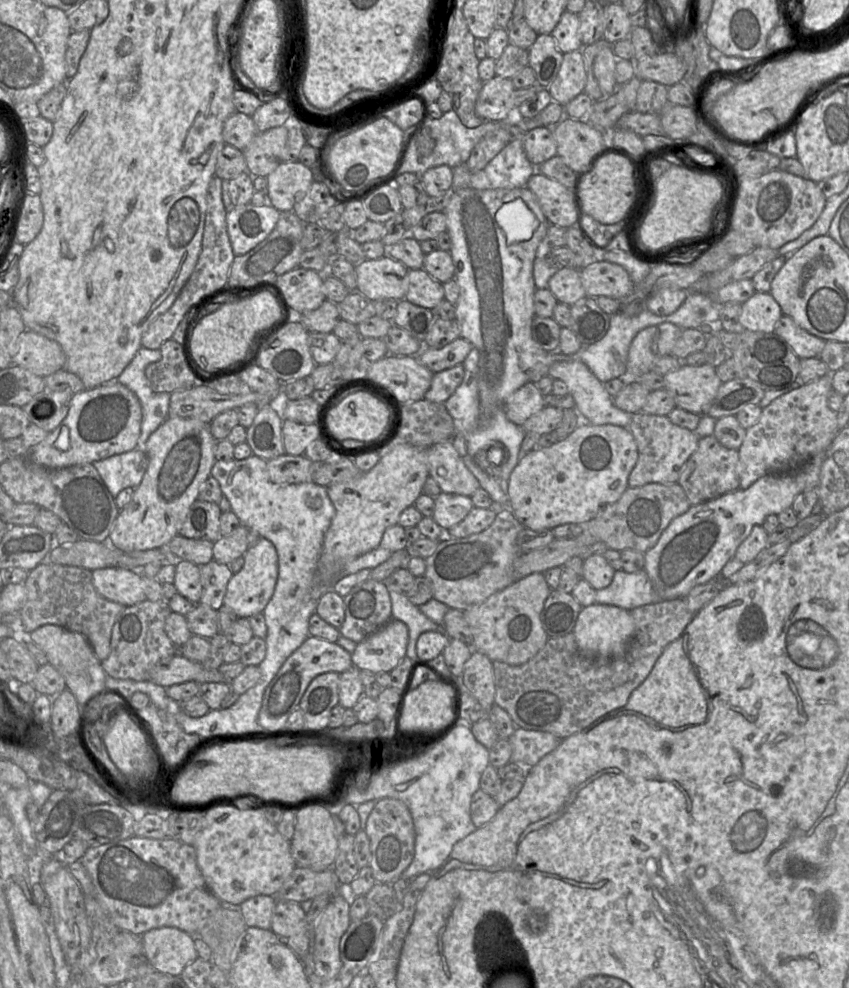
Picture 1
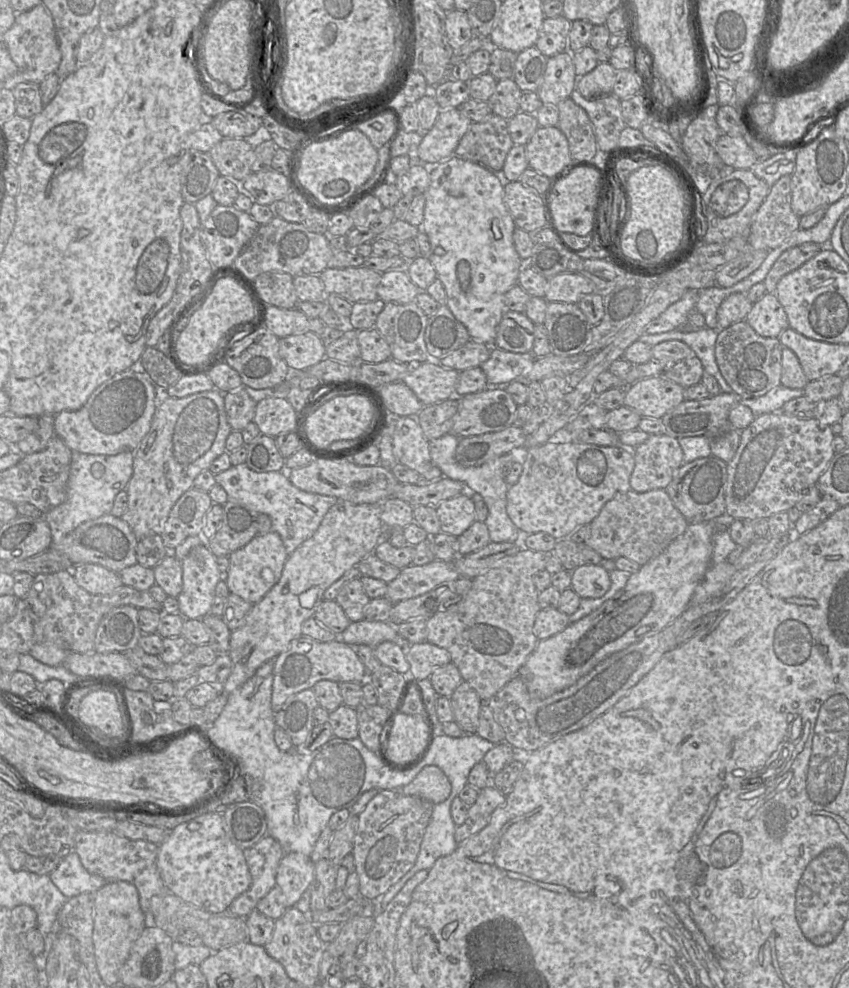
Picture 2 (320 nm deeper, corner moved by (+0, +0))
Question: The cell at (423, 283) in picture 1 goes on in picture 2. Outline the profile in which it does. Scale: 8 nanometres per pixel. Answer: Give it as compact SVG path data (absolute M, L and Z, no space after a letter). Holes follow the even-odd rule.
M389 269L382 273L377 287L378 298L385 303L408 304L415 301L419 292L405 269Z

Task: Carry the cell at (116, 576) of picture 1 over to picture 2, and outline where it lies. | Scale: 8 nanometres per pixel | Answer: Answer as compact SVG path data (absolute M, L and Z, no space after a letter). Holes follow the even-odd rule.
M98 564L73 566L72 573L77 585L92 595L109 595L123 585L118 573Z

